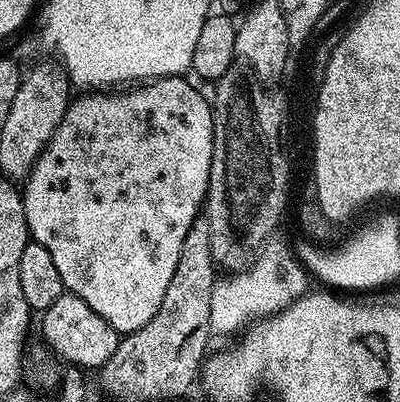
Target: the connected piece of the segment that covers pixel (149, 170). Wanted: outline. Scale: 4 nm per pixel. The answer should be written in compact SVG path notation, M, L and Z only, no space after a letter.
M185 75L159 76L149 82L130 86L127 92L122 90L90 90L86 96L75 95L66 107L62 120L50 135L45 148L30 168L30 175L25 177L26 188L21 189L26 226L29 235L37 244L43 244L52 254L52 262L56 262L56 270L62 279L63 289L84 298L98 314L104 317L120 334L140 330L160 306L164 290L172 280L176 270L176 262L180 262L180 250L184 246L184 238L188 230L199 219L206 203L206 191L210 181L212 166L212 150L214 149L214 110L209 99L202 97L202 92L194 84L186 81Z

